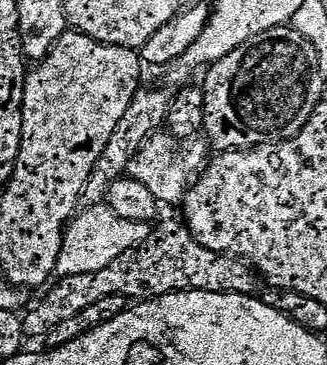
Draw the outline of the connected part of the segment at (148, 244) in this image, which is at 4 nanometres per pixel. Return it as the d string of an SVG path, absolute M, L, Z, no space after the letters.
M181 219L164 220L151 227L148 238L144 238L140 246L124 250L124 254L120 254L116 262L104 266L104 270L55 279L45 289L46 297L35 308L25 309L22 325L27 337L45 338L67 318L73 318L80 310L109 296L124 296L141 302L169 292L239 292L252 296L259 291L260 277L253 264L240 256L231 256L229 252L208 250Z

